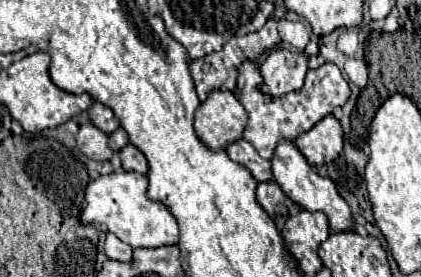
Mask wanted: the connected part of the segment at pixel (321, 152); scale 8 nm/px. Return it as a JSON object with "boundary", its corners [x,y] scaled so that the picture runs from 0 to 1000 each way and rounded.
{"boundary":[[[777,415],[743,466],[720,480],[701,523],[743,603],[762,603],[815,545],[815,458],[791,415]]]}

